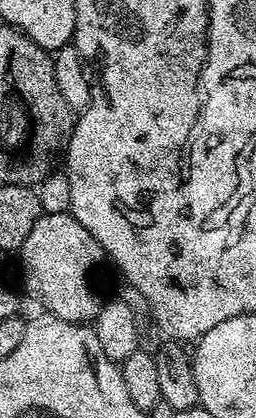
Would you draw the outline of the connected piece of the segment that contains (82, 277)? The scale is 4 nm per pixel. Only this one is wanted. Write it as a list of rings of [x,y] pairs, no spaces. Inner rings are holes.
[[[44,212],[33,222],[29,238],[19,248],[17,259],[23,271],[23,288],[40,304],[44,313],[61,318],[65,322],[87,324],[99,313],[101,300],[91,289],[91,271],[104,259],[103,247],[77,222],[70,212],[49,214]]]

